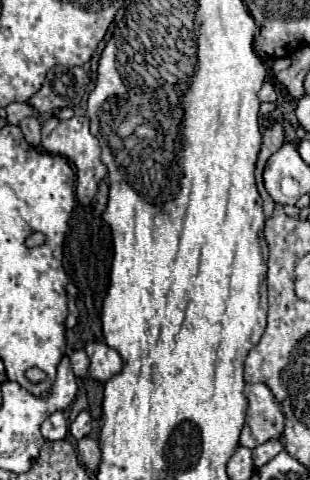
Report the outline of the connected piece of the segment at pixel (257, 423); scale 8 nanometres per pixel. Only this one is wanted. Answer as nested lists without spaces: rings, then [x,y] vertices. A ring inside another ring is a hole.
[[[262,383],[246,385],[246,423],[240,435],[240,445],[254,449],[260,443],[266,443],[274,437],[280,437],[284,431],[284,415],[278,401],[270,389]]]

